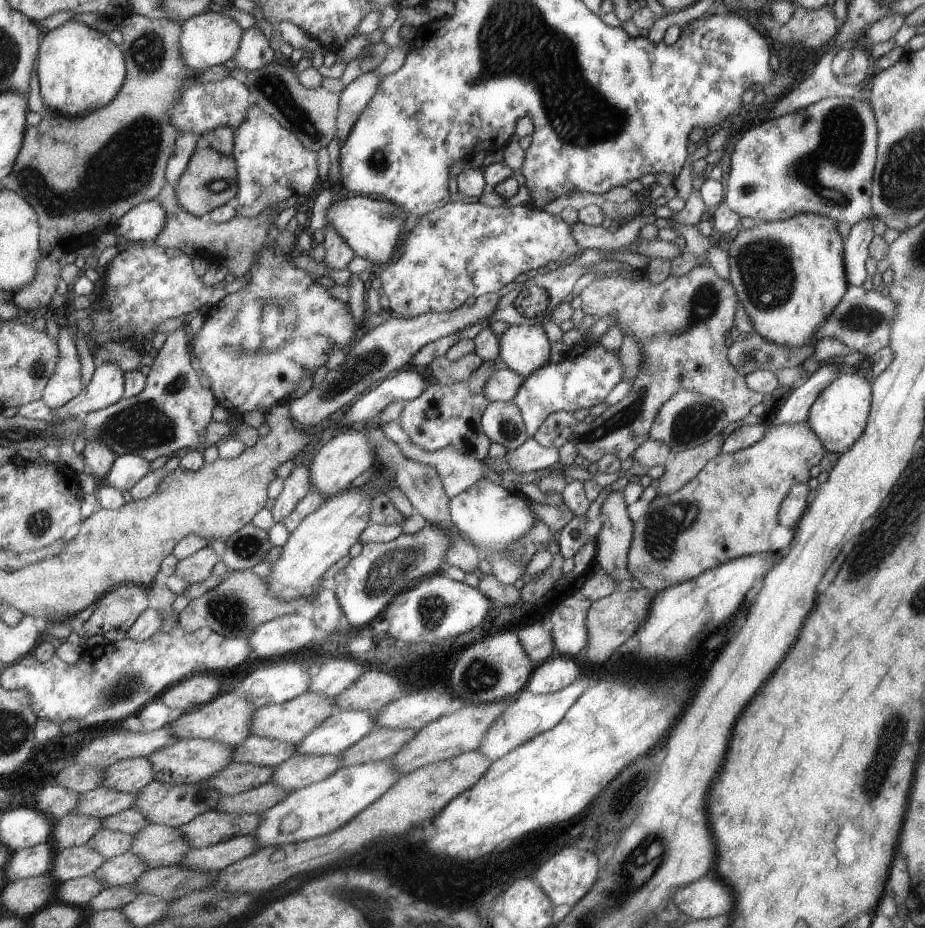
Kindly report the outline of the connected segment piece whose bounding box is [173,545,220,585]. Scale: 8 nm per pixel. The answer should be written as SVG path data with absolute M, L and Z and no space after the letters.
M209 545L198 550L185 559L179 560L174 575L185 580L188 585L206 580L212 573L212 569L220 557Z

